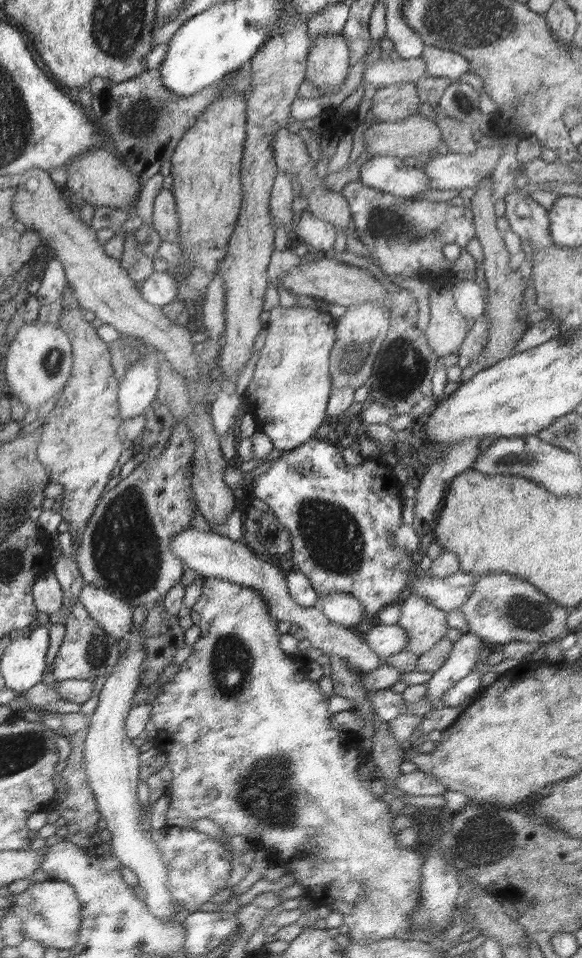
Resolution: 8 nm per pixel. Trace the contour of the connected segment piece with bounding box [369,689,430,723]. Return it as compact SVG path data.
M391 689L370 690L371 700L374 702L372 708L382 722L390 722L398 715L418 715L426 716L430 711L428 698L418 700L418 704L408 704L402 694L393 692Z

